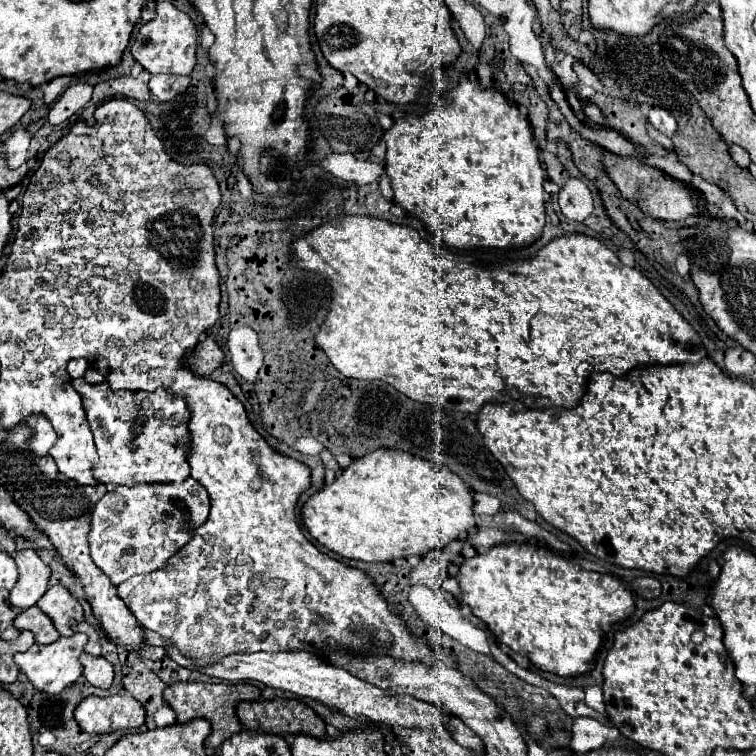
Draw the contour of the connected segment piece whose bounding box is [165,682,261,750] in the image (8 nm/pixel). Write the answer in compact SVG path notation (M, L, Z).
M177 682L165 688L165 702L175 710L177 722L189 722L193 718L205 718L211 722L211 734L207 736L207 746L217 750L229 736L241 732L241 722L235 714L235 706L243 700L259 700L261 692L257 686L239 684L211 684L211 682Z

